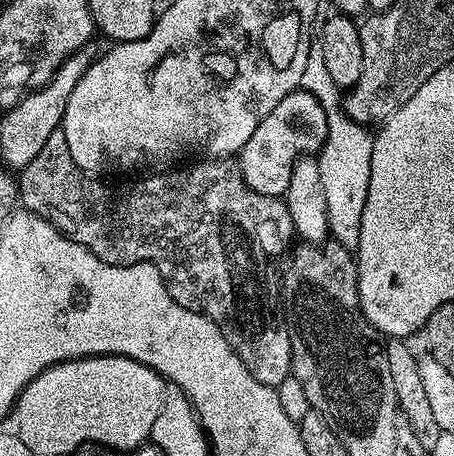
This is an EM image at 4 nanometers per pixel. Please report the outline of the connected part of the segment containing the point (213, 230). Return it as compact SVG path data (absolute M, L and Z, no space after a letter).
M60 128L49 136L41 152L37 152L18 175L18 201L24 211L40 214L69 240L81 244L102 262L153 263L173 300L211 318L245 368L249 368L261 384L278 388L281 380L292 377L289 332L281 313L281 259L292 249L291 238L296 237L289 208L283 198L253 192L238 169L232 163L230 166L230 161L199 161L203 162L171 170L168 174L151 174L128 186L106 186L103 183L106 181L77 168L73 156L69 156L65 132Z

